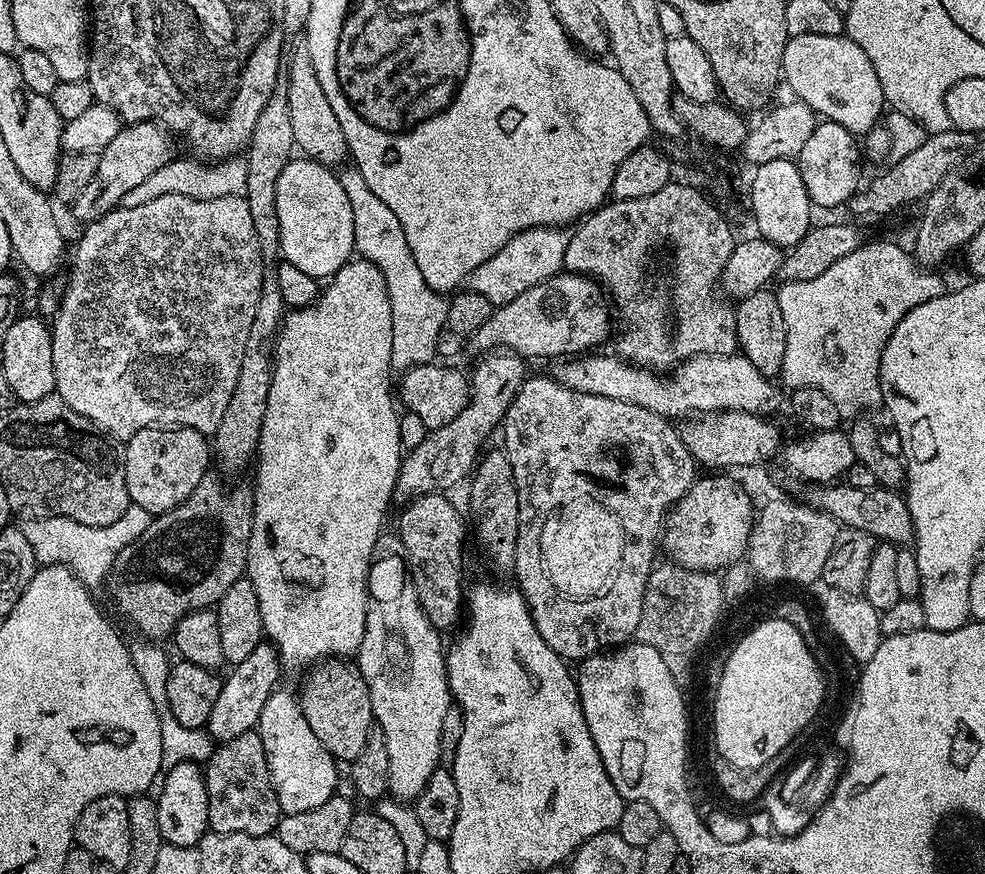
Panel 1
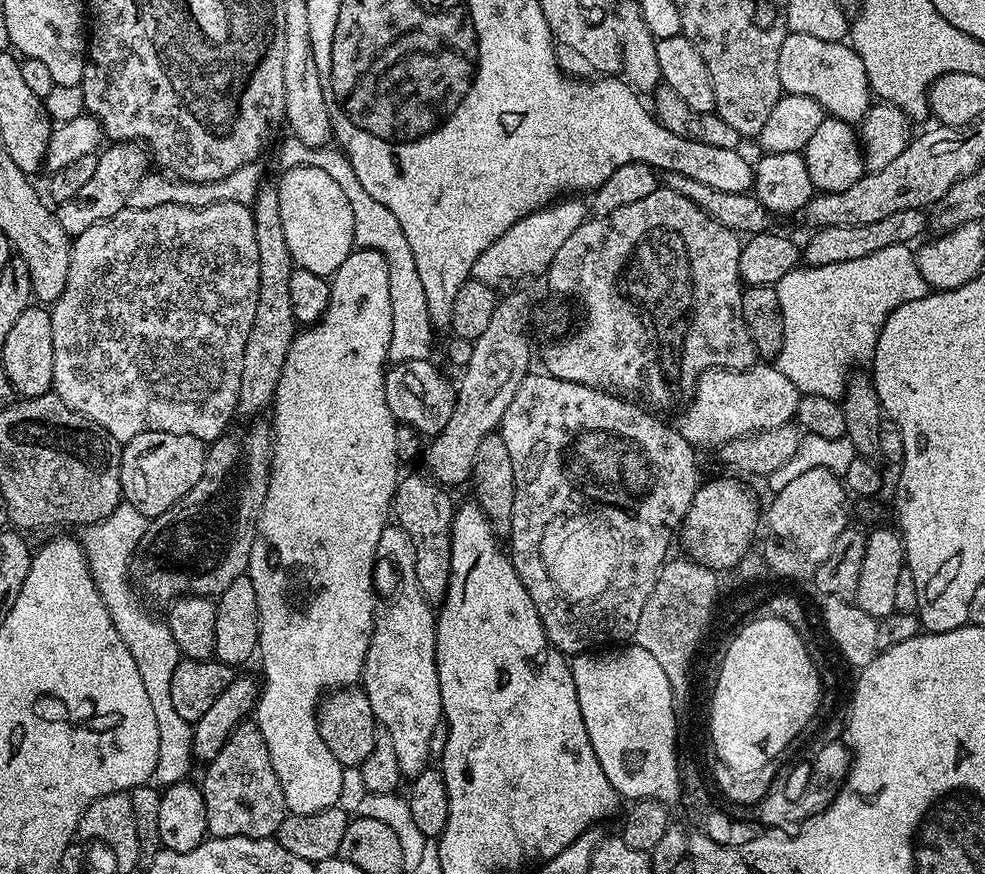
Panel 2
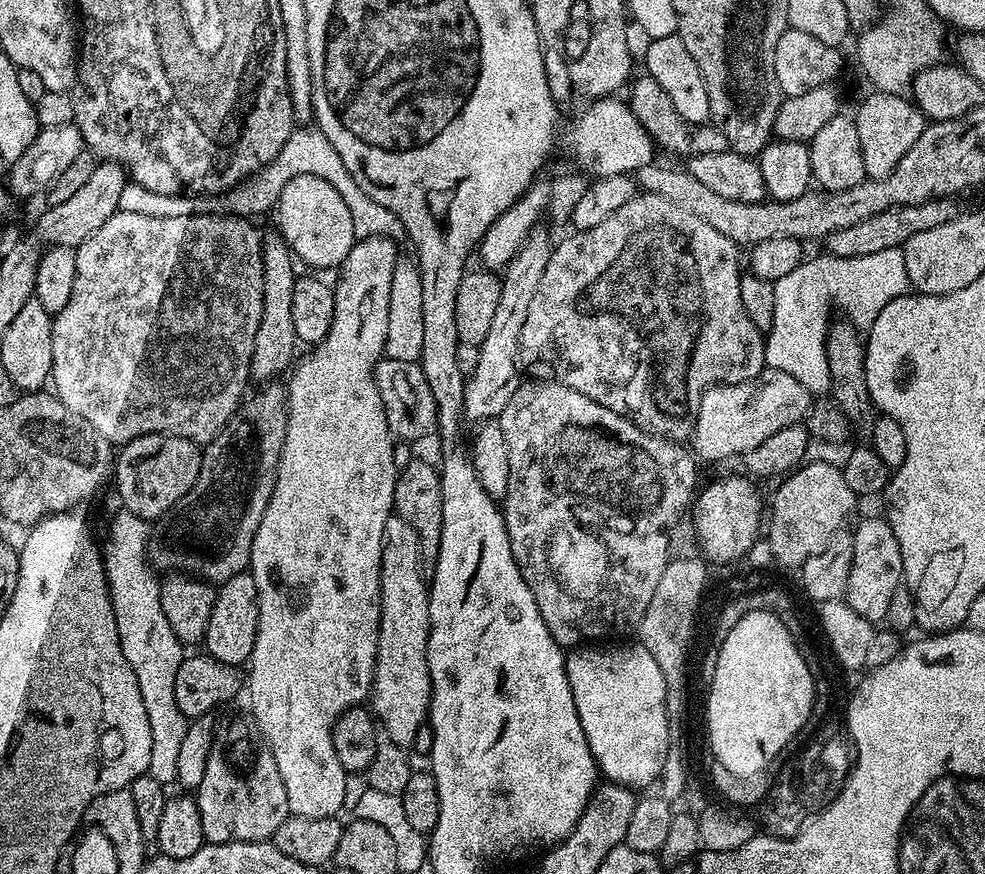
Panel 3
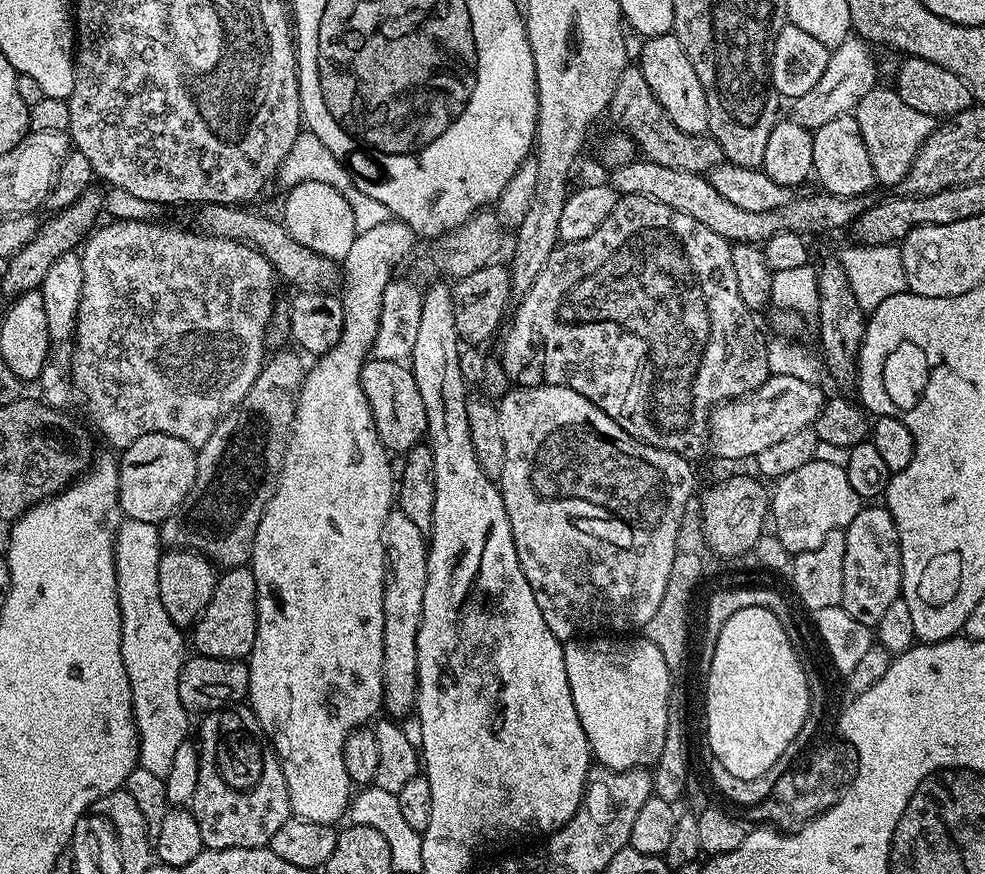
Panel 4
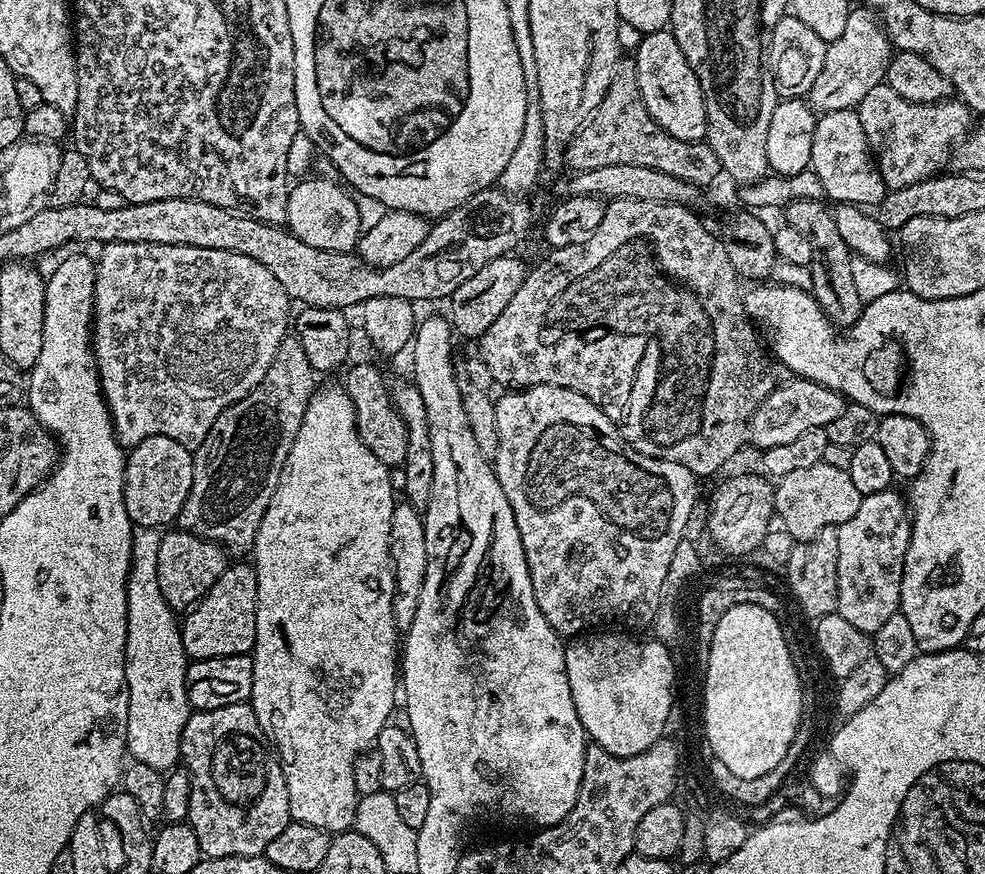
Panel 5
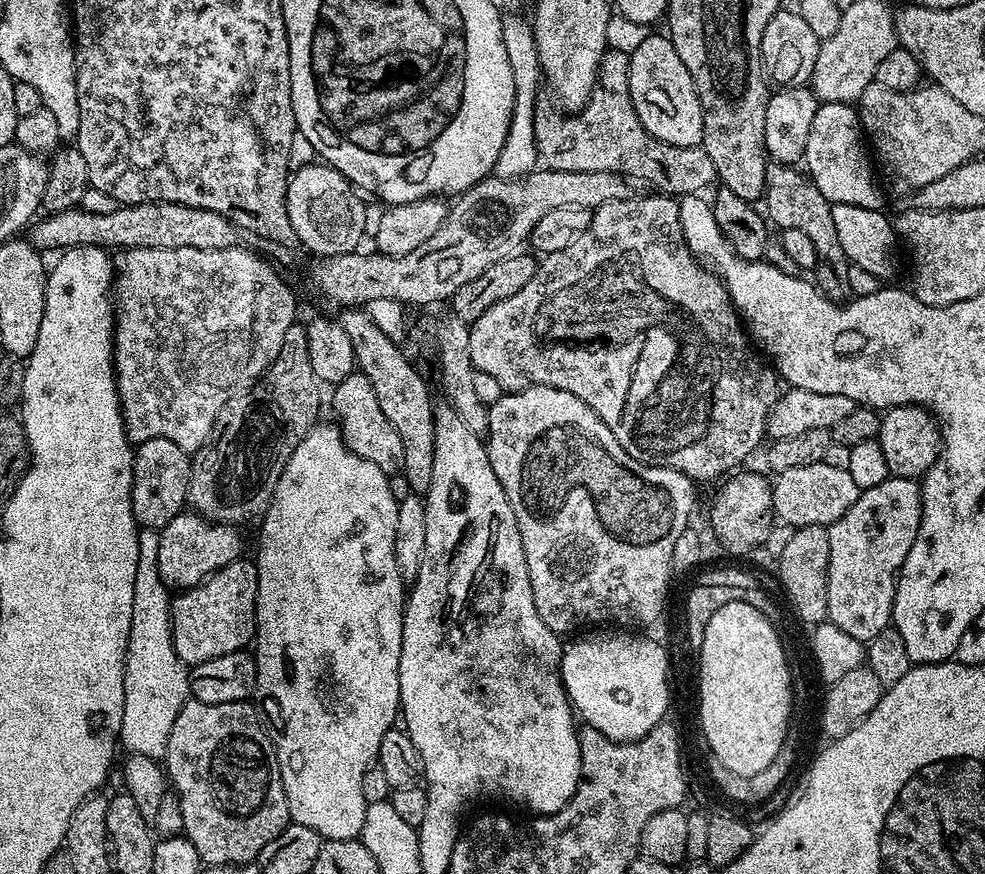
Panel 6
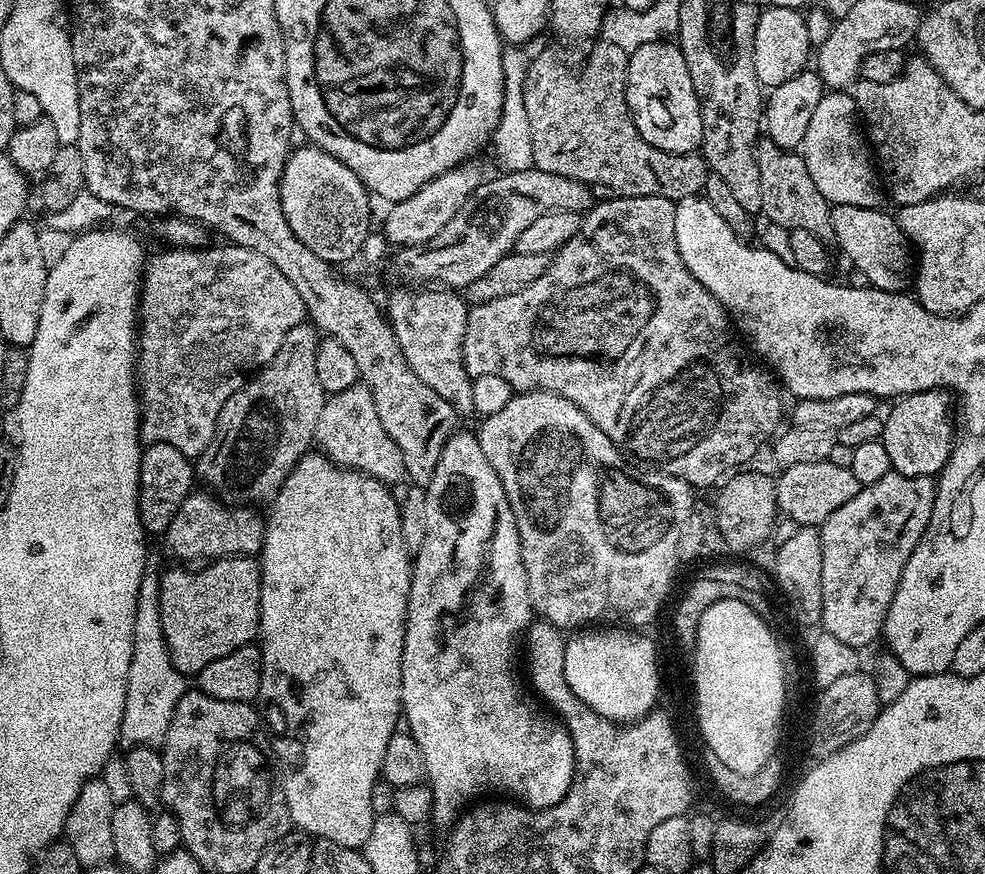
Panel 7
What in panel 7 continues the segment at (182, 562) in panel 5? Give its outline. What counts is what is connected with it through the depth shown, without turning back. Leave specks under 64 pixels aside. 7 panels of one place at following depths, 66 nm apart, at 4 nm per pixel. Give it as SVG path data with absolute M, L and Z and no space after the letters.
M194 490L184 499L182 506L178 506L178 514L174 514L170 526L166 526L162 533L164 548L176 559L173 561L188 566L222 560L225 556L255 557L264 547L266 523L265 517L256 512L259 511L255 507L225 504L207 491Z

